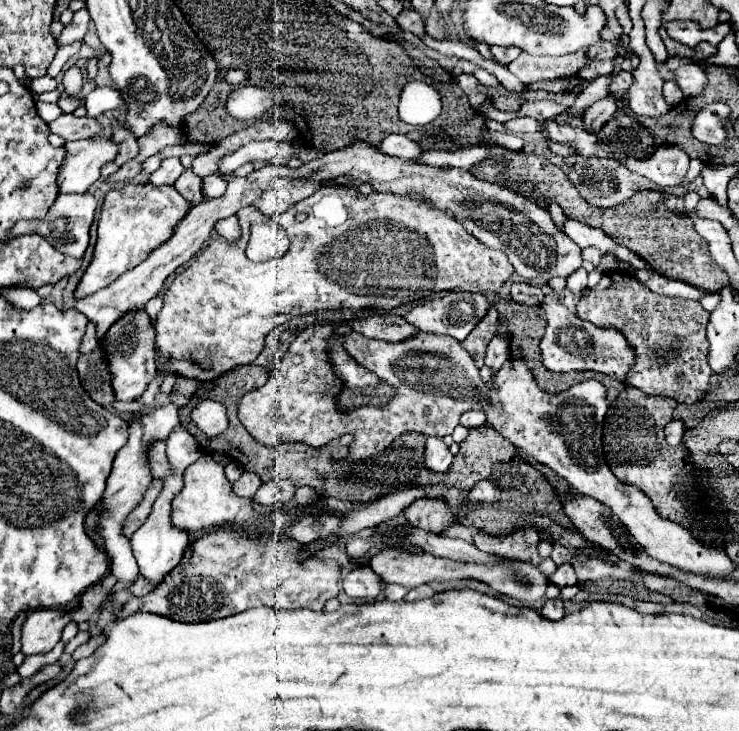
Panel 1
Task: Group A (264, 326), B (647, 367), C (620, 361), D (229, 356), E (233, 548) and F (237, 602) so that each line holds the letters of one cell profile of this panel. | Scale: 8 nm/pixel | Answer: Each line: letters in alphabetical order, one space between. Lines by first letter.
A D
B
C
E F

